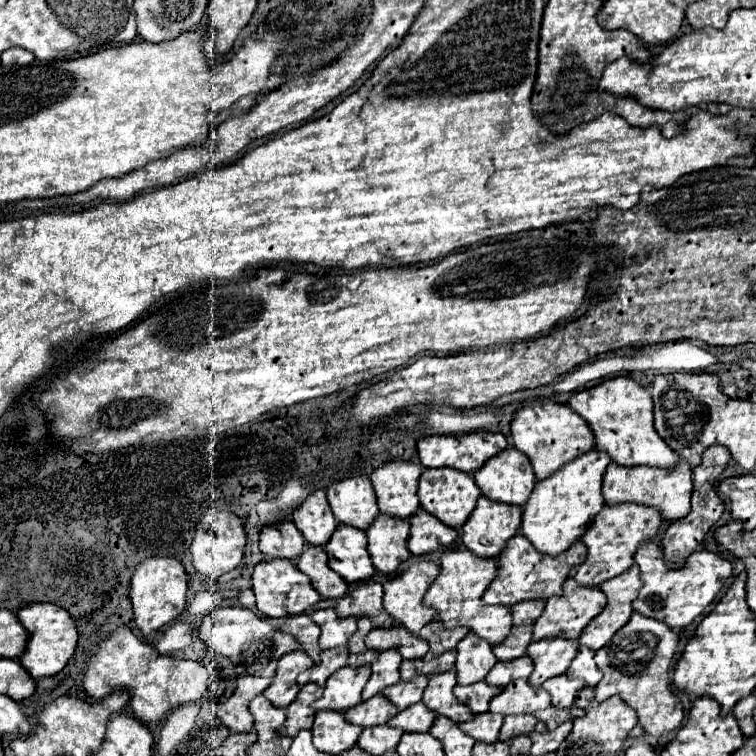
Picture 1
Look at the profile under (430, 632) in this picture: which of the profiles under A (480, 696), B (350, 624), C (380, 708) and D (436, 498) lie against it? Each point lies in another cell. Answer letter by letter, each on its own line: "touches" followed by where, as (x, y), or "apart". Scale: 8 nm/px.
A: apart
B: apart
C: apart
D: apart

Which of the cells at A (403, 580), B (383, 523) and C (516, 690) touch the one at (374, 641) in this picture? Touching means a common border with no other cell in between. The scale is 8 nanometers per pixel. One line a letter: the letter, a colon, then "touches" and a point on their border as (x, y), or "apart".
A: touches (405, 629)
B: apart
C: apart

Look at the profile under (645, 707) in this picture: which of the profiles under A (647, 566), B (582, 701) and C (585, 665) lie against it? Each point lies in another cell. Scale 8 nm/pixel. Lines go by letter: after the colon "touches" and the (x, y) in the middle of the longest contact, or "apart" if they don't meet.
A: touches (657, 620)
B: touches (594, 695)
C: touches (598, 668)

